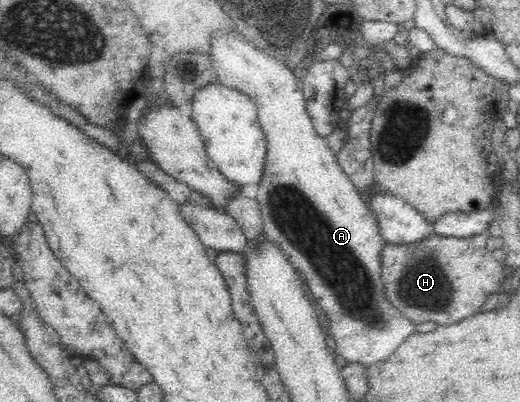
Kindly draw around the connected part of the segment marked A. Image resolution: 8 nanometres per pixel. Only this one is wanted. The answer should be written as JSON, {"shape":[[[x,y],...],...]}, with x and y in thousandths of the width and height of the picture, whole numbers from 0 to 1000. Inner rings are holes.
{"shape":[[[456,70],[448,77],[413,77],[404,100],[400,139],[408,147],[419,209],[475,234],[496,269],[498,303],[513,348],[506,440],[496,475],[506,575],[548,627],[587,699],[606,764],[633,791],[637,868],[669,903],[706,913],[744,893],[796,826],[800,808],[740,741],[740,711],[729,687],[729,634],[740,600],[725,572],[725,547],[710,522],[710,507],[663,435],[646,383],[631,363],[631,346],[610,336],[588,271],[587,239],[579,231],[575,182],[494,124]]]}

